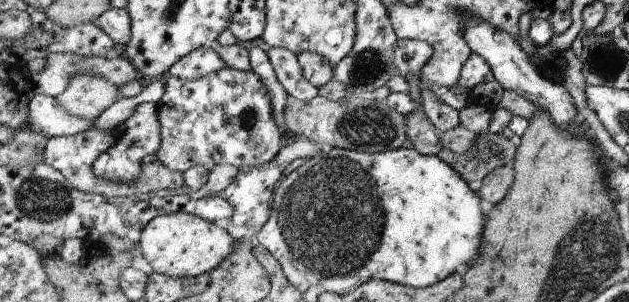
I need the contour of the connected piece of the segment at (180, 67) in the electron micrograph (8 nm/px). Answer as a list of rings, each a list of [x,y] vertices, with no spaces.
[[[201,47],[178,60],[168,71],[183,82],[205,76],[223,67],[229,66],[214,50]]]

